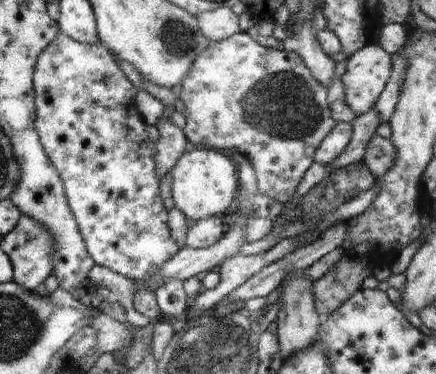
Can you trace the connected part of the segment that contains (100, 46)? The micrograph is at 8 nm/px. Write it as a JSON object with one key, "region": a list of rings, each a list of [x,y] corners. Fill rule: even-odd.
{"region":[[[62,32],[38,55],[33,86],[36,133],[62,178],[70,211],[90,257],[96,265],[107,267],[135,283],[146,283],[179,248],[170,235],[168,211],[158,190],[161,178],[156,175],[155,143],[149,139],[148,125],[135,104],[138,90],[102,42],[80,43]]]}

